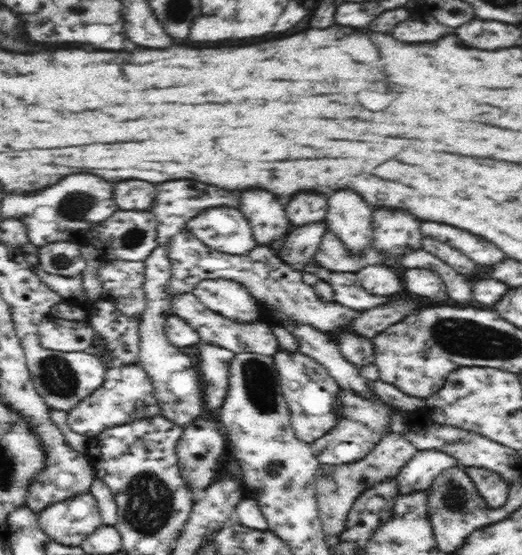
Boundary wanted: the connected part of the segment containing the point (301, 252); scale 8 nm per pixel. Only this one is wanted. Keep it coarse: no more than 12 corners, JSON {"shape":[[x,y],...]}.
{"shape":[[326,223],[293,227],[278,256],[302,272],[313,263]]}

